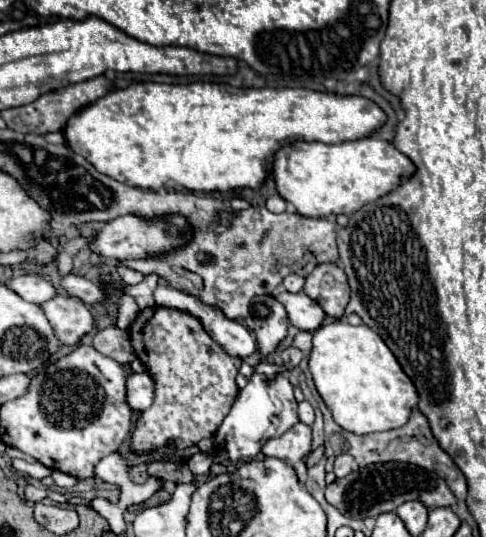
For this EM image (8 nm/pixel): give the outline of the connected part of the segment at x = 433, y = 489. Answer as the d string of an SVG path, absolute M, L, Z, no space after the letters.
M378 463L352 471L350 475L336 479L326 487L326 501L350 519L364 519L366 515L378 517L380 513L396 511L406 501L422 501L428 507L452 507L456 505L454 493L446 481L432 471L408 463Z

